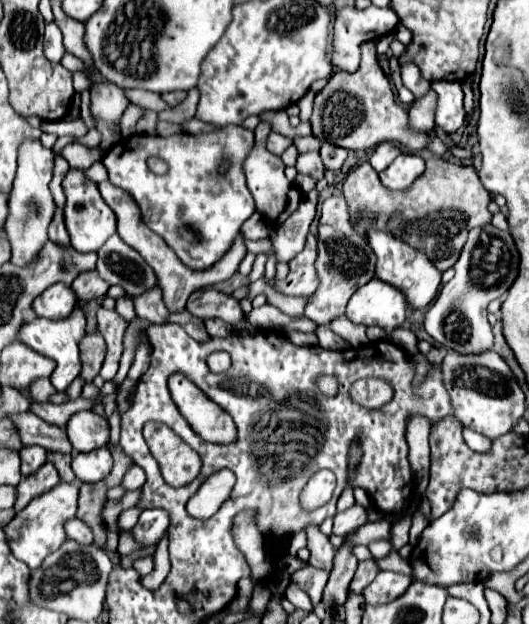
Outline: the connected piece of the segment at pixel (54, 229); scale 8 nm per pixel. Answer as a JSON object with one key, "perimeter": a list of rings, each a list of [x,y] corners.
{"perimeter":[[[56,207],[54,215],[52,215],[52,221],[50,221],[50,227],[48,227],[48,237],[54,243],[70,245],[70,237],[68,237],[68,231],[64,227],[64,215],[62,215],[60,207]]]}

